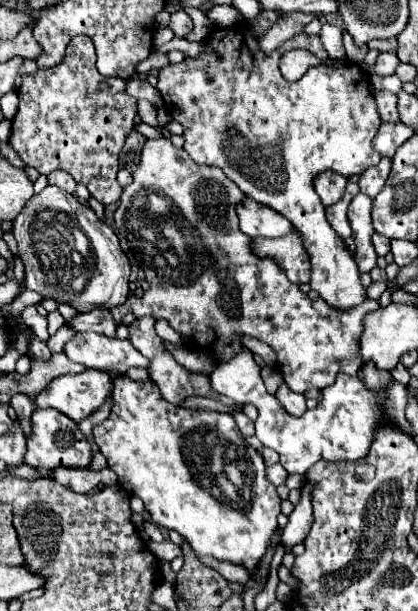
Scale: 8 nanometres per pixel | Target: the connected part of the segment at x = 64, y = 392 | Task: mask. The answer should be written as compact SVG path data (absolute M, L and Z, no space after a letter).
M84 370L80 374L64 374L64 376L54 378L36 396L34 402L38 408L54 408L54 410L66 414L68 418L72 418L74 422L80 422L86 416L100 410L106 402L112 402L112 390L114 390L114 382L112 382L110 374L106 374L102 370Z

